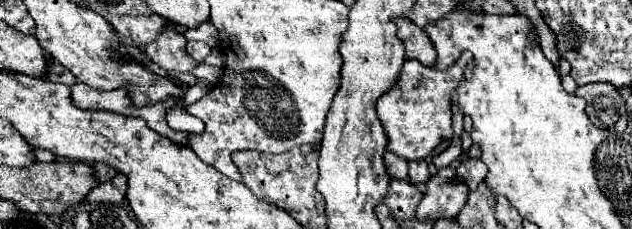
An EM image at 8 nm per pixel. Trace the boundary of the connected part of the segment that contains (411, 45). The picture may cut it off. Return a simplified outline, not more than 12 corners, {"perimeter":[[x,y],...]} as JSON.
{"perimeter":[[404,16],[396,18],[406,58],[432,66],[436,50],[428,34]]}

